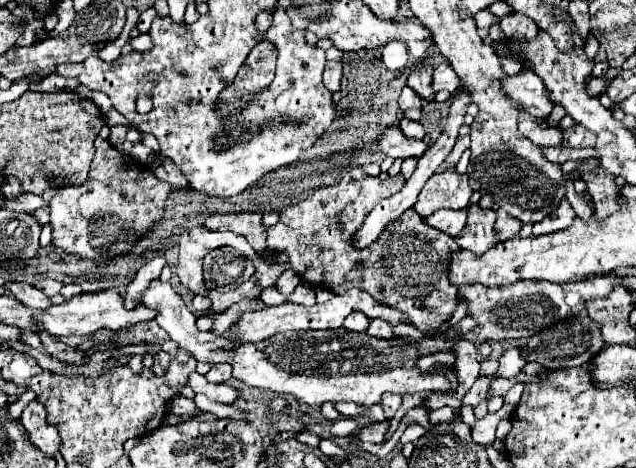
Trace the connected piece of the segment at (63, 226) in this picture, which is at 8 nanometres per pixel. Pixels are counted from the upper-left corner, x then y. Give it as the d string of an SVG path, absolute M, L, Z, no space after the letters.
M98 137L94 141L96 153L90 165L88 179L80 187L64 187L58 189L56 195L50 199L50 225L54 229L52 243L66 253L76 253L86 259L112 259L116 255L122 255L130 249L130 245L146 233L154 221L162 219L162 209L168 193L172 187L164 181L158 181L152 171L144 169L142 163L138 163L134 157L120 153L116 147L112 147L106 139Z

